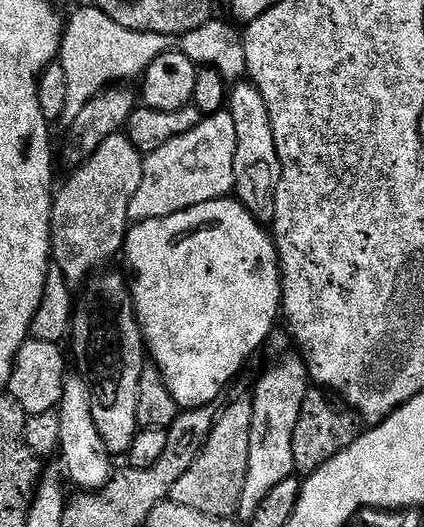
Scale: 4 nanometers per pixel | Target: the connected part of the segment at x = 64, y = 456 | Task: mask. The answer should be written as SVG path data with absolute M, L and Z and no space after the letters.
M66 375L59 411L61 413L59 457L61 456L62 462L65 463L70 478L78 484L78 489L81 490L104 489L115 475L115 469L113 469L115 460L109 455L107 446L103 446L103 437L99 434L98 427L95 426L93 395L91 386L85 380L84 375Z

